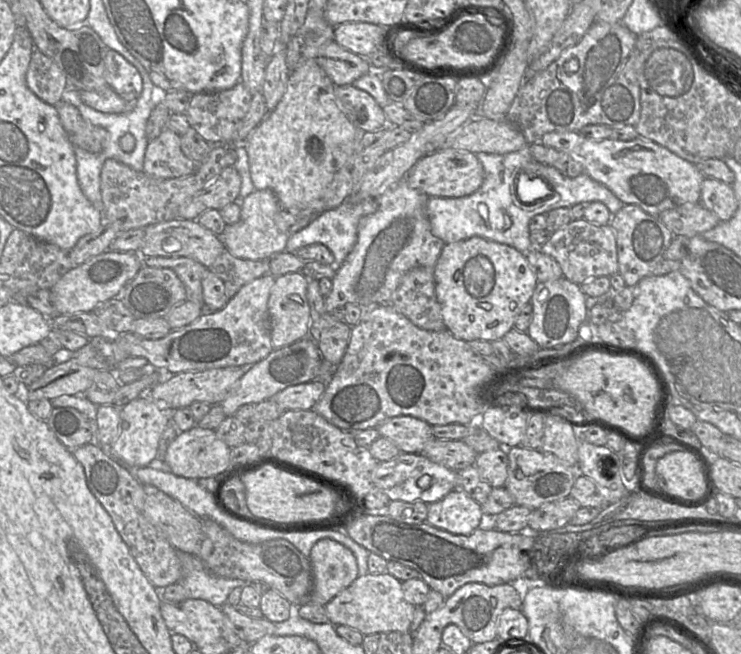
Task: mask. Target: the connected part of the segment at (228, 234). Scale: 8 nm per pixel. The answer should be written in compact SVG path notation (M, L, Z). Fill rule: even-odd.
M254 190L239 201L240 219L232 225L225 226L220 238L225 248L235 257L248 260L270 259L273 255L285 250L290 235L279 231L275 225L275 215L280 205L275 194L269 190Z

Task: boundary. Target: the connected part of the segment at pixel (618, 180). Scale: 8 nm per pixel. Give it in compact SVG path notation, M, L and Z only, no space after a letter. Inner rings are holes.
M550 132L544 134L539 142L575 156L583 164L585 173L607 187L624 204L637 205L654 217L668 209L700 203L705 176L696 164L649 139L639 136L630 141L591 140L579 132Z

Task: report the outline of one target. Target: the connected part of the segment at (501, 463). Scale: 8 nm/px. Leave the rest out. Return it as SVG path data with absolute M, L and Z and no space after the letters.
M501 445L499 449L479 453L475 466L492 488L504 487L508 475L507 449Z

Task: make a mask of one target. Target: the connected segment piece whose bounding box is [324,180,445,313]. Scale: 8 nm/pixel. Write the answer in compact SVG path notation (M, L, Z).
M406 180L395 184L379 197L375 198L377 210L363 216L357 227L357 241L344 261L336 265L332 278L332 289L324 298L325 309L331 313L335 308L344 307L347 303L358 305L361 309L370 309L388 304L403 276L416 267L434 268L445 243L431 231L426 213L429 196L412 188Z

